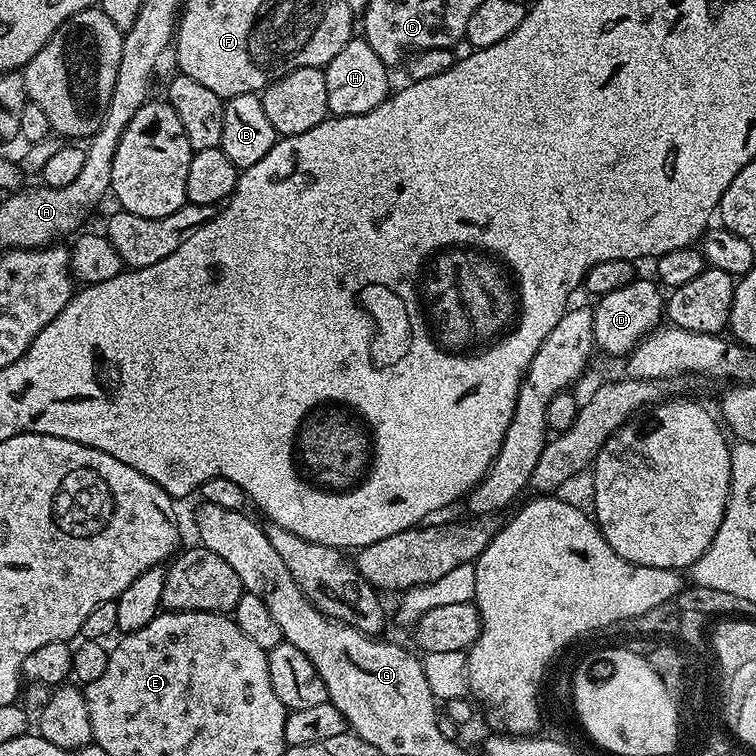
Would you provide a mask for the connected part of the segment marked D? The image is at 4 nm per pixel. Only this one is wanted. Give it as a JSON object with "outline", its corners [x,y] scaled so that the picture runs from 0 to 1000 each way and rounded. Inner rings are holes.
{"outline":[[[839,368],[828,378],[817,378],[817,384],[807,384],[807,389],[787,398],[783,419],[787,459],[792,464],[795,460],[804,471],[829,472],[858,439],[874,433],[881,418],[881,392],[861,369],[858,370]]]}

